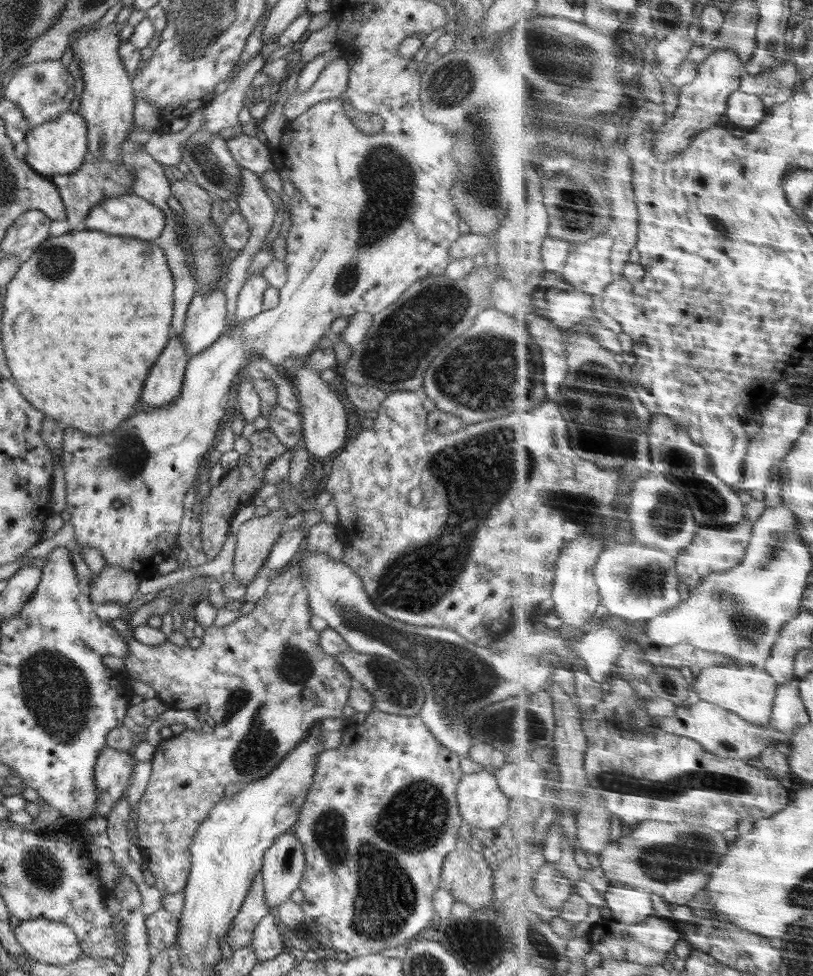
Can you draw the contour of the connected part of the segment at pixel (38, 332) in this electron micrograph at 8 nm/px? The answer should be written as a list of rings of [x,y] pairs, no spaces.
[[[87,230],[71,231],[61,236],[48,237],[39,249],[22,263],[14,278],[7,286],[3,302],[4,312],[1,318],[1,334],[6,364],[12,372],[15,384],[20,386],[19,391],[34,408],[48,414],[50,418],[74,426],[76,430],[90,436],[100,436],[116,430],[120,422],[124,422],[134,410],[134,406],[141,402],[142,386],[148,376],[148,370],[154,366],[156,360],[170,338],[170,324],[172,324],[172,300],[174,294],[174,278],[167,264],[163,249],[155,242],[143,241],[138,238],[123,238],[122,236],[100,233]]]

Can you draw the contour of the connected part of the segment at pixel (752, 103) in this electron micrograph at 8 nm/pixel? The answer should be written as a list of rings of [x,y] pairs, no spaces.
[[[738,90],[731,96],[727,116],[739,128],[754,129],[766,118],[766,104],[760,95]]]

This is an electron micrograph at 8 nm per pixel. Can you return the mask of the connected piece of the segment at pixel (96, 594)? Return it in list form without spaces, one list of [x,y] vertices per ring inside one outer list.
[[[106,564],[98,576],[91,574],[89,582],[89,597],[93,604],[118,604],[122,610],[137,594],[141,579],[139,576],[124,567]]]

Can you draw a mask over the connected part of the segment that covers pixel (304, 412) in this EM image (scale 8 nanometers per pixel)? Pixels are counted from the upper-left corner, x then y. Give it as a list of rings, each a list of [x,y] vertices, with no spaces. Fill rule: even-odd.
[[[307,360],[296,375],[291,376],[300,391],[301,421],[303,428],[303,448],[320,461],[329,460],[330,454],[344,446],[348,434],[348,414],[340,398],[334,393],[331,383],[320,378],[320,372],[314,371]]]

